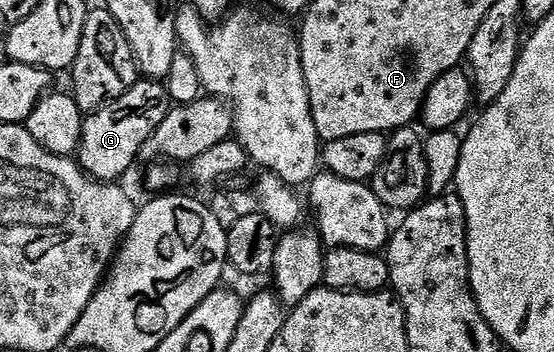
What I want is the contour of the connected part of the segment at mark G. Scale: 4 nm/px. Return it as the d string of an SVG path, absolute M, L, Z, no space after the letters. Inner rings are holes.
M138 80L123 96L106 106L100 106L86 117L81 133L79 165L90 178L98 182L116 183L132 168L138 165L143 144L167 120L175 103L169 97L169 89L161 80Z

